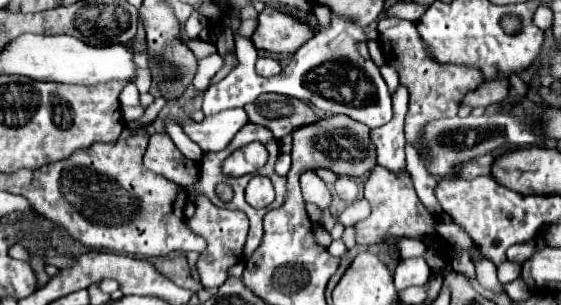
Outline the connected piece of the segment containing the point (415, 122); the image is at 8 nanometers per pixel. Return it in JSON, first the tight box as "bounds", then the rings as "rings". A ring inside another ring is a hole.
{"bounds":[377,17,481,143],"rings":[[[383,17],[377,25],[379,45],[385,55],[387,65],[397,69],[399,83],[409,91],[409,111],[405,117],[405,139],[409,143],[417,143],[421,139],[423,127],[433,119],[453,117],[457,115],[459,101],[465,93],[477,89],[481,85],[481,73],[477,69],[469,69],[463,65],[441,65],[435,63],[421,43],[417,35],[415,23],[403,21],[397,17]]]}

